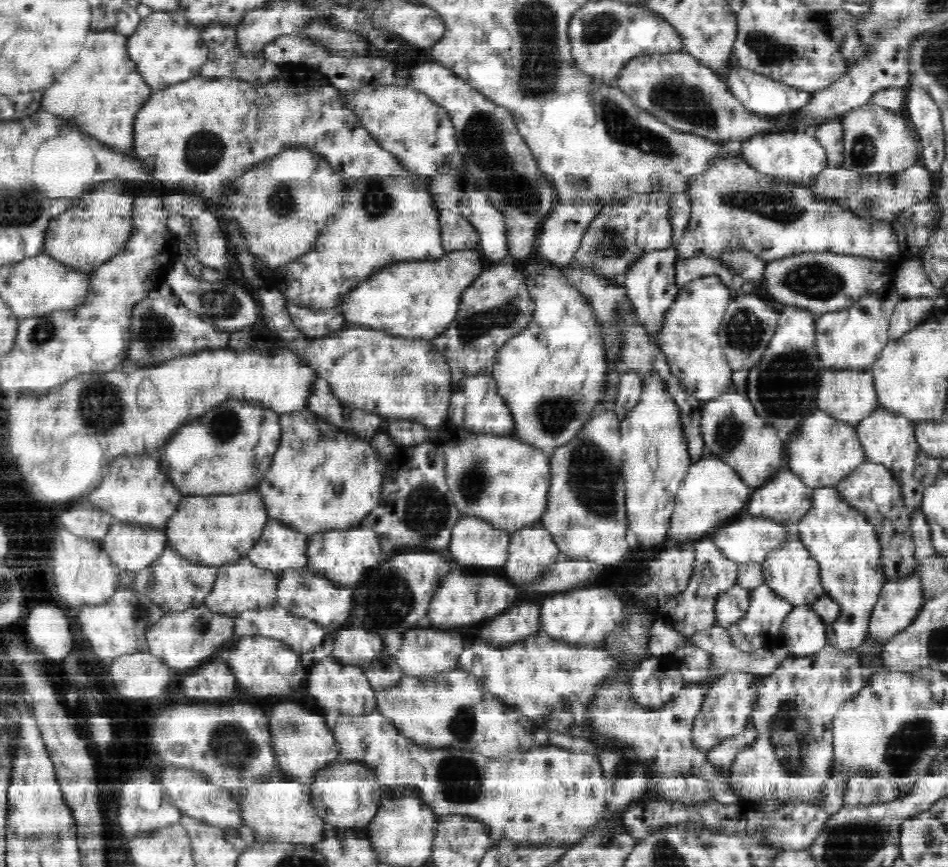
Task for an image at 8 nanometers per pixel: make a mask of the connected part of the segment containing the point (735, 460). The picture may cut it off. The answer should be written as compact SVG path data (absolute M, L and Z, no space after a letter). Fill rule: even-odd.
M728 391L705 401L701 417L700 429L707 453L736 469L740 478L752 488L764 485L782 468L784 444L778 440L778 430L758 415L747 395Z

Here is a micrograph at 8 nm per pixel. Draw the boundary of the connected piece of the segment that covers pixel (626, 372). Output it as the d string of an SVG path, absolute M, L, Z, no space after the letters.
M618 364L618 373L620 380L616 402L614 402L614 412L620 420L624 419L626 413L636 406L640 400L643 380L637 375L637 372L630 370L626 364Z

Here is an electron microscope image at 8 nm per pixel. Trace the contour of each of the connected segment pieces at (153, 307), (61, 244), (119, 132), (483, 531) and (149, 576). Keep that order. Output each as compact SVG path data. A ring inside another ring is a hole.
M164 281L158 289L150 289L146 296L134 306L130 316L128 352L123 368L142 366L144 360L168 361L200 353L202 349L220 349L228 342L228 332L216 332L214 325L195 316L178 299Z
M98 185L72 200L68 210L51 220L47 228L43 252L62 261L70 268L90 273L119 252L126 251L127 240L132 236L135 196L125 193L117 185Z
M112 28L91 30L86 37L86 44L83 44L82 50L79 52L80 58L64 76L60 76L54 84L44 90L46 94L43 95L42 106L39 106L63 118L70 126L78 128L80 132L92 136L98 144L107 145L120 152L132 150L137 112L154 93L152 87L147 84L139 73L139 69L136 68L135 61L127 55L127 38L127 34L117 32Z
M462 516L452 528L448 554L460 566L504 568L511 533L478 516Z
M167 546L161 550L160 556L149 565L149 568L140 571L122 571L119 587L132 589L146 595L156 603L164 613L173 610L182 610L205 604L205 598L216 582L217 567L212 565L194 564L180 556L176 550Z

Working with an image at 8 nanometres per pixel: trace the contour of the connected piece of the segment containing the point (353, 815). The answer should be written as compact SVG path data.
M318 776L311 786L316 812L336 828L366 828L381 804L383 787L376 776Z

